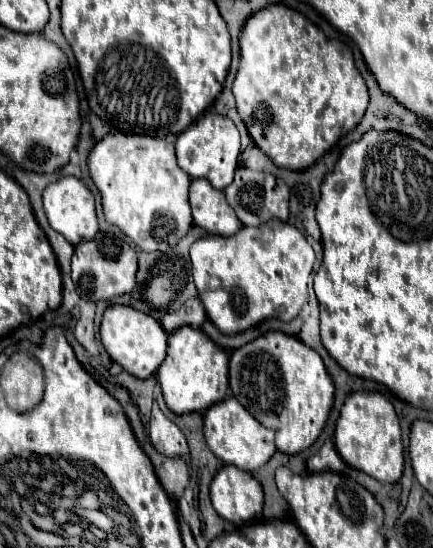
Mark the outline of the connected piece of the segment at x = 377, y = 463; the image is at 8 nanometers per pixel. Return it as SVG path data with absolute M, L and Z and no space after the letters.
M359 390L349 394L335 424L335 448L345 464L363 470L381 482L395 484L403 472L403 444L393 404L379 392Z

